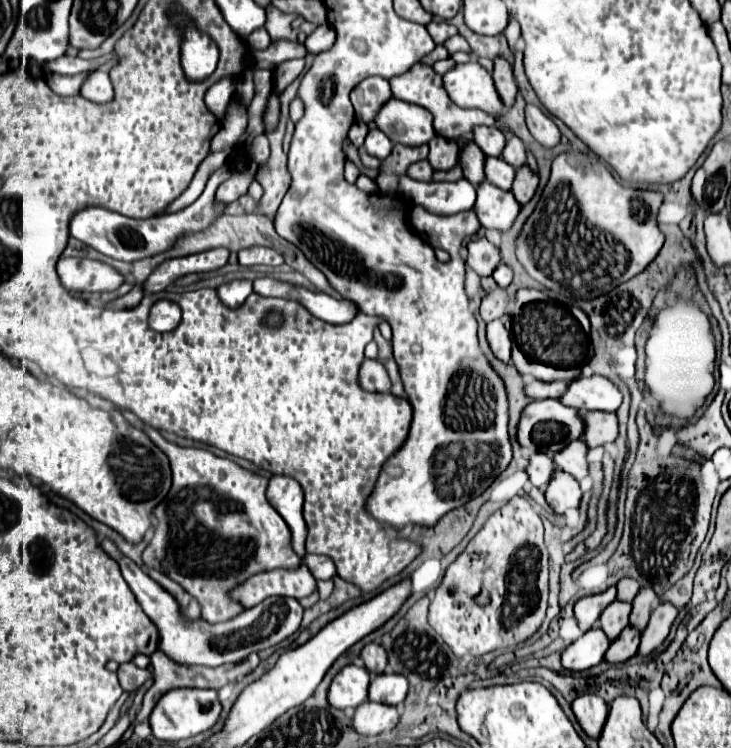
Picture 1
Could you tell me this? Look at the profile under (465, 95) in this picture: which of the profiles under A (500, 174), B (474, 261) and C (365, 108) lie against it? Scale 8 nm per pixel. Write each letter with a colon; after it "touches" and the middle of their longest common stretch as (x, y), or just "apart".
A: apart
B: apart
C: apart

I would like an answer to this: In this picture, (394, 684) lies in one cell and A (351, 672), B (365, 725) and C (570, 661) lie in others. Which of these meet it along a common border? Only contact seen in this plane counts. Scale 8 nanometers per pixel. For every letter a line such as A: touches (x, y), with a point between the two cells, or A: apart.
A: touches (368, 688)
B: touches (384, 703)
C: apart

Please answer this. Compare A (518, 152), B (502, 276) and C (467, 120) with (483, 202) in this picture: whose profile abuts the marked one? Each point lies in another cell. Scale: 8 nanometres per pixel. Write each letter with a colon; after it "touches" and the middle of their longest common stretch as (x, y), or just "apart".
A: apart
B: apart
C: apart

